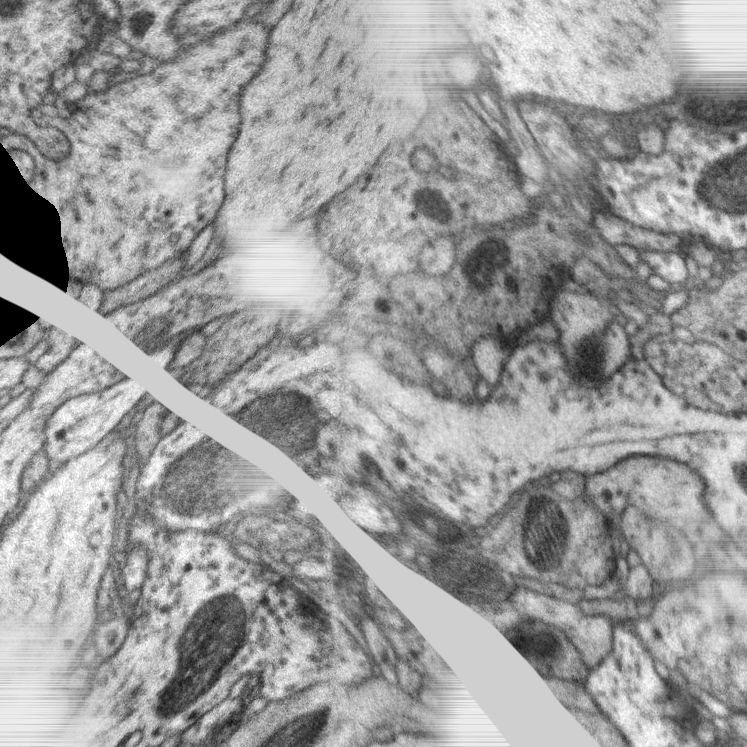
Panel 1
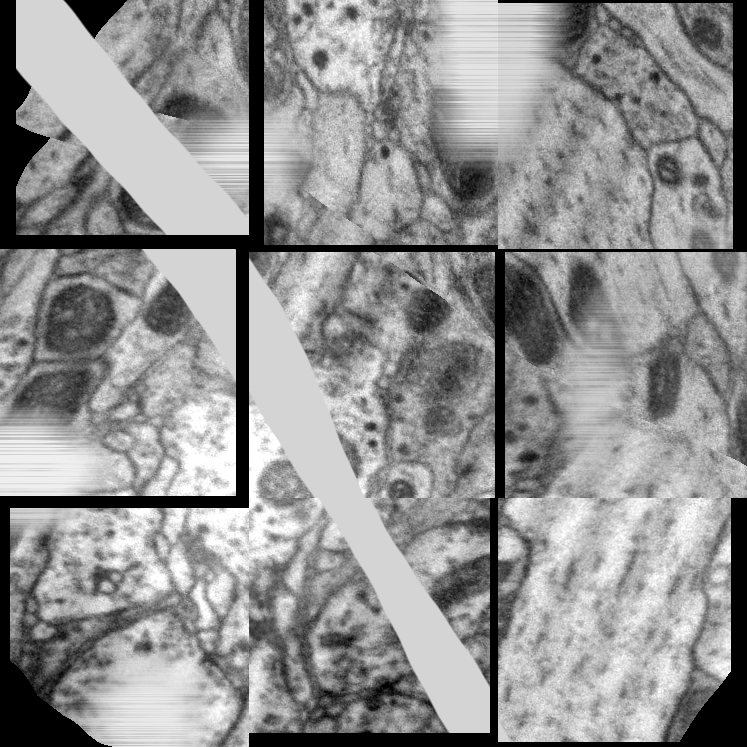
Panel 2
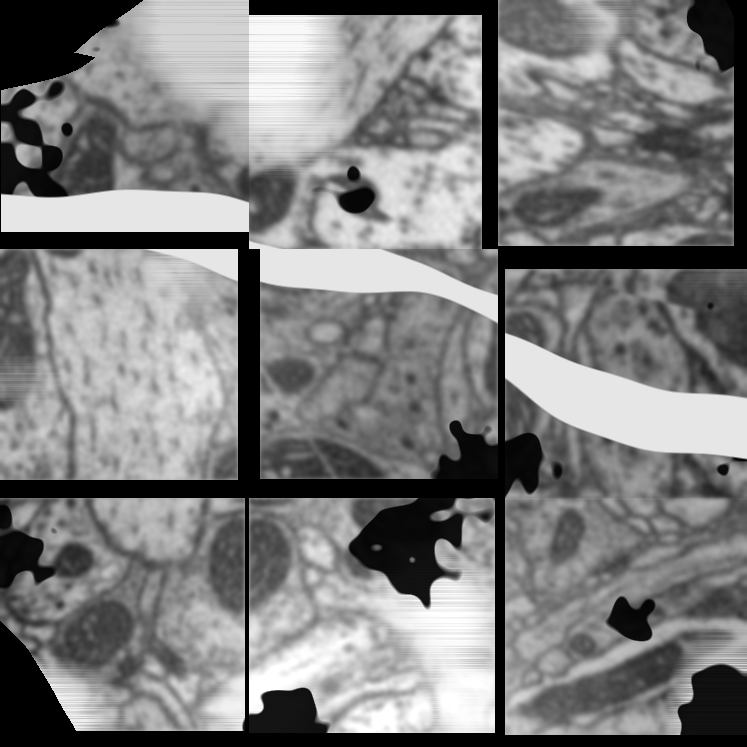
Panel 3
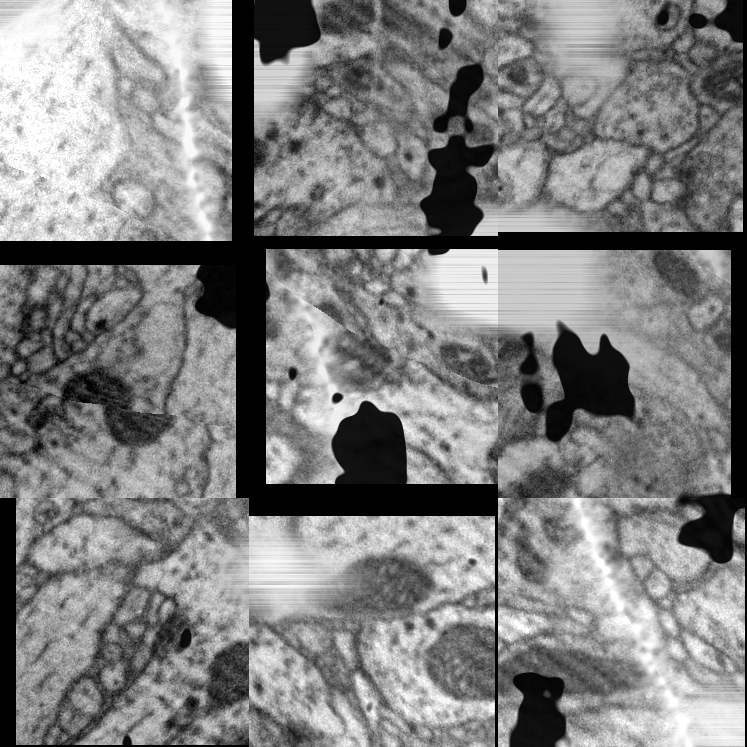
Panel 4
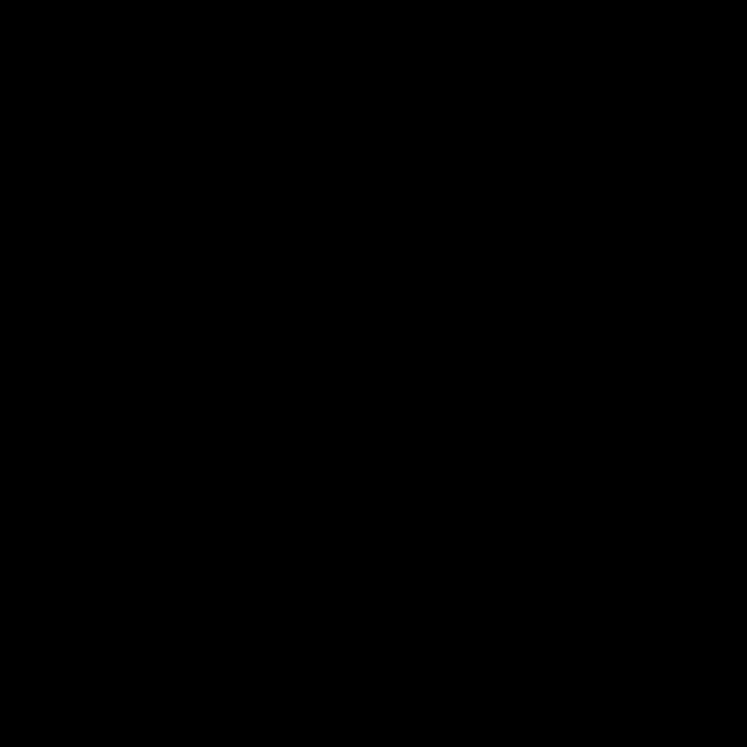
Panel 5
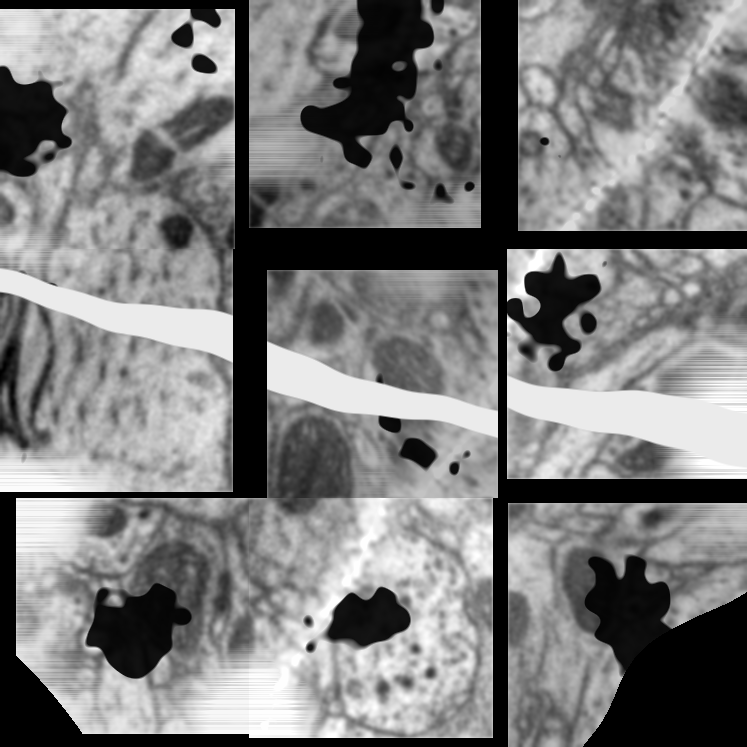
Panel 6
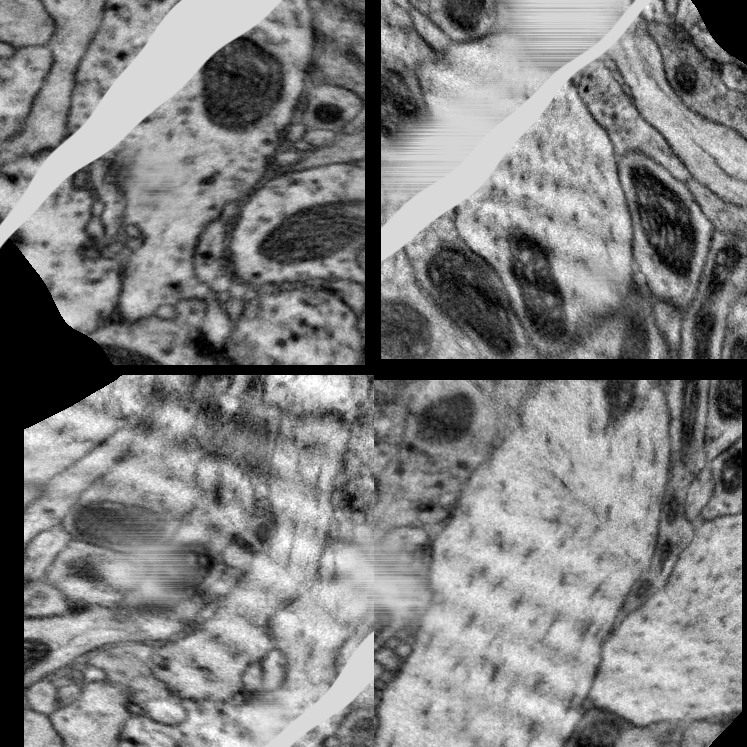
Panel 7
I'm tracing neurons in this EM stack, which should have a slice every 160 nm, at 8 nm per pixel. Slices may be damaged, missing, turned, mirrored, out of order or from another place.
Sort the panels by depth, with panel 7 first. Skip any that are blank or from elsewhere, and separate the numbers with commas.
7, 2, 6, 3, 4, 1

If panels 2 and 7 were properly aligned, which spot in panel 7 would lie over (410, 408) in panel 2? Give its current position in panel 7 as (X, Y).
(341, 36)

